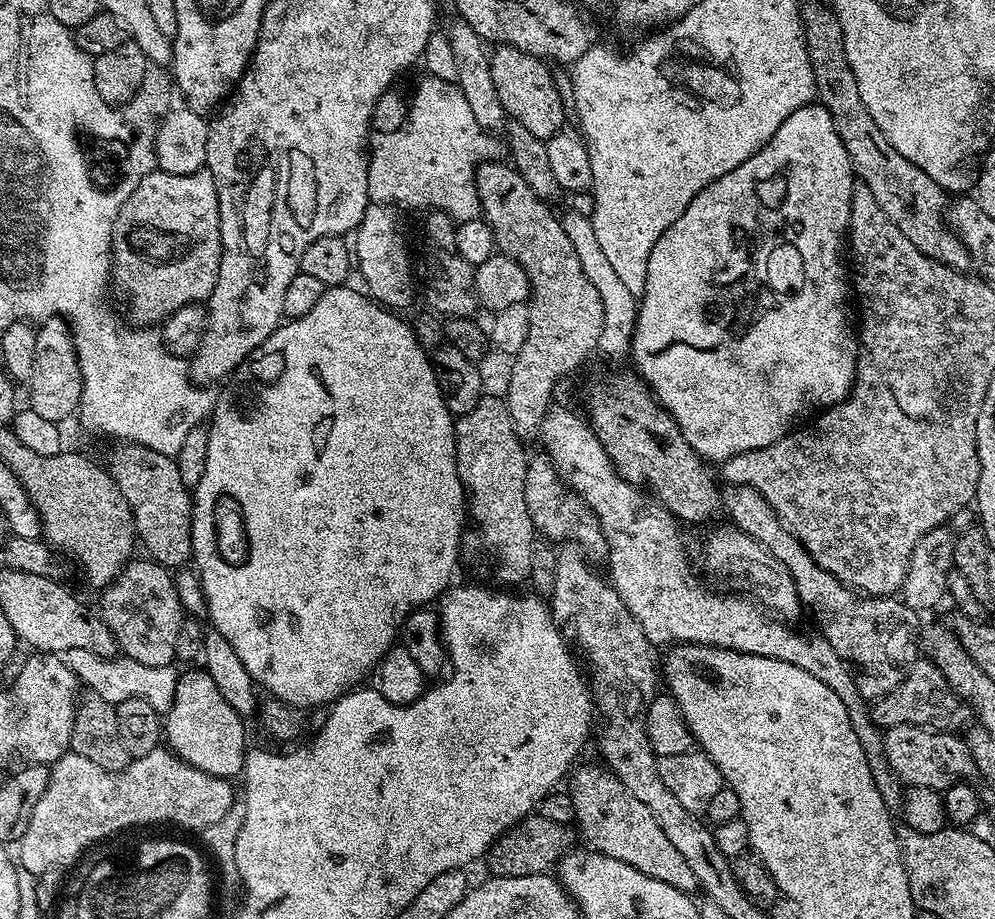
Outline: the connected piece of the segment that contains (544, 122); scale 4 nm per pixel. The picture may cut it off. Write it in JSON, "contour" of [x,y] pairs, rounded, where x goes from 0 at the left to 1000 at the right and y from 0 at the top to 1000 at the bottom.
{"contour":[[[510,50],[495,51],[490,71],[496,85],[496,98],[501,98],[501,107],[508,123],[516,132],[529,137],[543,152],[554,153],[567,135],[569,118],[569,110],[563,106],[556,75],[540,61]]]}

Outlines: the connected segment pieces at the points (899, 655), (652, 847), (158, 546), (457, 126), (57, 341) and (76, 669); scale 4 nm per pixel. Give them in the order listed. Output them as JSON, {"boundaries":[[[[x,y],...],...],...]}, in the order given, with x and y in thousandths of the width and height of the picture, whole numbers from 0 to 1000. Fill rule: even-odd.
{"boundaries":[[[[748,527],[739,528],[733,540],[728,544],[729,556],[733,557],[737,571],[744,578],[756,583],[765,592],[765,594],[776,604],[779,609],[790,616],[794,629],[798,629],[798,638],[804,647],[805,658],[809,663],[816,665],[816,670],[820,674],[823,691],[827,692],[834,703],[853,725],[858,728],[860,745],[864,752],[864,758],[869,764],[879,764],[888,757],[894,751],[907,742],[907,738],[917,727],[917,721],[923,716],[923,678],[921,679],[922,667],[909,656],[908,652],[897,651],[896,649],[870,649],[846,634],[838,625],[826,620],[822,612],[808,596],[808,592],[801,583],[793,582],[792,592],[784,592],[784,582],[789,582],[789,571],[785,570],[780,556],[770,546],[767,539],[762,534],[755,536],[756,541],[752,544],[753,530]]],[[[580,835],[573,844],[575,884],[583,896],[582,909],[591,913],[590,922],[596,927],[621,934],[621,938],[629,938],[629,942],[637,942],[637,947],[645,947],[645,951],[653,951],[653,955],[661,955],[681,968],[698,972],[702,963],[697,947],[689,942],[689,934],[681,929],[681,924],[673,921],[673,912],[669,912],[665,899],[661,899],[657,886],[653,886],[652,879],[642,868],[637,868],[610,835],[602,835]]],[[[132,481],[116,486],[117,493],[107,501],[107,508],[131,551],[140,591],[149,595],[148,604],[164,618],[178,620],[193,609],[193,535],[183,524],[170,493]]],[[[433,81],[427,84],[419,94],[418,101],[412,104],[408,133],[404,133],[400,141],[378,144],[373,149],[370,172],[371,219],[380,222],[427,222],[427,227],[449,231],[458,242],[477,239],[484,231],[482,212],[478,207],[478,184],[483,175],[495,169],[495,149],[482,138],[461,90]]],[[[52,344],[37,356],[34,376],[33,406],[26,419],[30,431],[29,443],[36,450],[56,460],[72,454],[79,447],[84,423],[76,374],[73,372],[71,354],[60,344]]],[[[66,707],[62,711],[66,725],[70,725],[81,745],[88,748],[91,756],[103,760],[112,766],[122,766],[131,760],[143,760],[155,768],[155,773],[162,777],[168,776],[175,764],[177,748],[181,741],[179,731],[173,723],[167,725],[143,725],[143,720],[130,718],[124,712],[116,714],[99,714],[90,707]]]]}

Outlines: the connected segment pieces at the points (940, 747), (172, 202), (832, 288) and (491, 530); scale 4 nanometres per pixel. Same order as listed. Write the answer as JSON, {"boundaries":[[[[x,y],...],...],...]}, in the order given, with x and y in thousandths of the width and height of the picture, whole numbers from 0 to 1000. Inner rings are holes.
{"boundaries":[[[[908,788],[897,792],[887,793],[888,799],[888,824],[895,834],[901,848],[913,855],[931,855],[948,860],[962,852],[966,847],[973,847],[980,841],[981,836],[976,827],[975,816],[969,810],[964,800],[953,794],[934,794],[931,792],[921,792],[918,788]]],[[[155,185],[139,198],[135,211],[127,215],[125,223],[119,229],[119,237],[113,247],[113,295],[111,305],[125,317],[129,325],[129,335],[133,338],[132,351],[137,355],[157,355],[164,350],[179,333],[200,331],[208,328],[210,320],[219,307],[219,289],[223,270],[213,270],[215,266],[223,266],[221,249],[221,230],[219,229],[219,211],[215,202],[215,194],[208,185],[195,189],[167,189]],[[137,252],[155,252],[157,257],[165,257],[173,261],[173,274],[169,279],[153,279],[135,268],[133,259]]],[[[817,111],[798,120],[798,124],[794,124],[794,128],[782,137],[778,150],[774,150],[774,155],[770,155],[762,168],[750,172],[746,181],[738,181],[734,189],[726,189],[726,194],[709,202],[693,220],[693,224],[689,224],[685,237],[681,237],[681,242],[674,244],[665,259],[657,263],[657,272],[653,272],[649,289],[647,321],[641,326],[639,356],[635,358],[633,367],[633,384],[643,412],[678,455],[689,481],[705,501],[727,503],[738,495],[755,494],[761,487],[783,483],[797,469],[804,448],[812,448],[815,444],[834,444],[849,435],[856,425],[856,419],[860,416],[862,370],[857,354],[856,357],[852,354],[854,296],[850,291],[850,258],[857,199],[858,188],[850,159],[846,150],[842,150],[842,141],[838,141],[838,133],[832,121],[823,111]]],[[[487,430],[468,452],[457,458],[458,506],[468,541],[468,573],[464,580],[464,614],[475,622],[477,630],[494,638],[519,638],[528,634],[535,619],[537,576],[529,551],[529,511],[532,493],[527,493],[525,476],[519,470],[513,446],[506,434]]]]}

